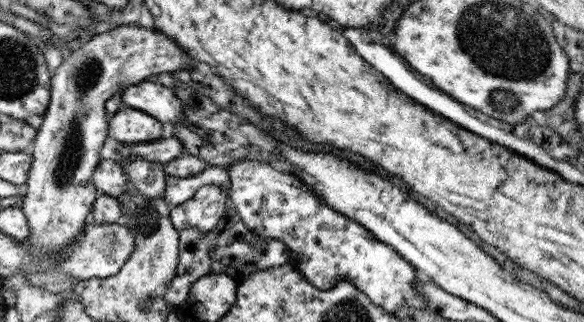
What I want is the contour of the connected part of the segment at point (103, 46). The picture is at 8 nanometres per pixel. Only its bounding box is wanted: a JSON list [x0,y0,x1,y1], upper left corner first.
[21,25,195,265]

